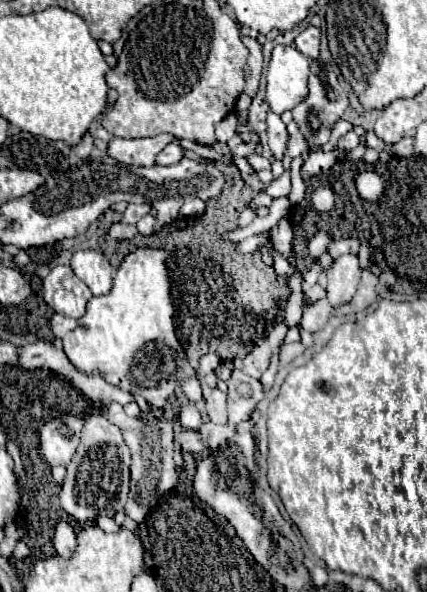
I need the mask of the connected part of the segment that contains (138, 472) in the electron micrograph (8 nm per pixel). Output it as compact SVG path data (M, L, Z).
M108 404L104 406L106 418L116 424L126 440L126 446L132 452L132 478L130 478L130 494L128 494L128 502L124 512L136 520L142 522L146 518L146 514L158 504L158 500L162 498L162 494L170 492L174 486L178 486L178 474L176 474L176 466L172 460L174 454L174 440L172 440L172 424L170 422L162 422L158 418L128 418L122 410L120 404Z

